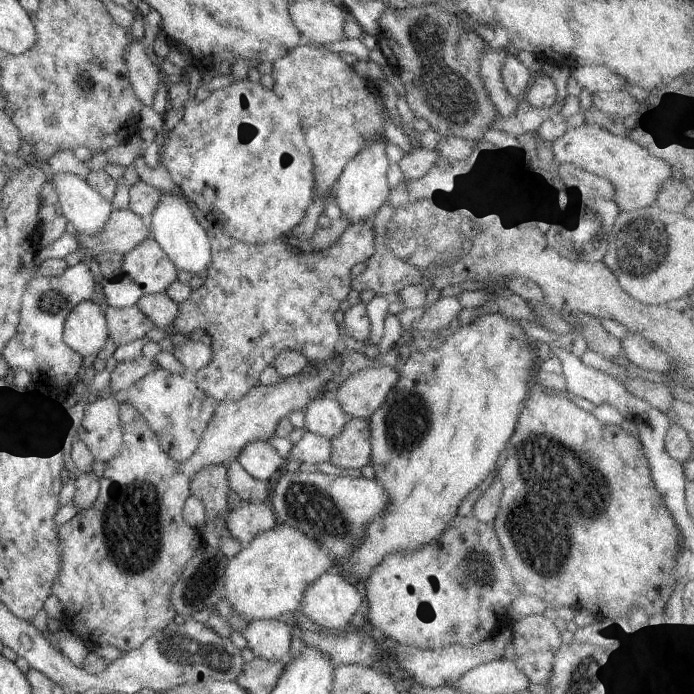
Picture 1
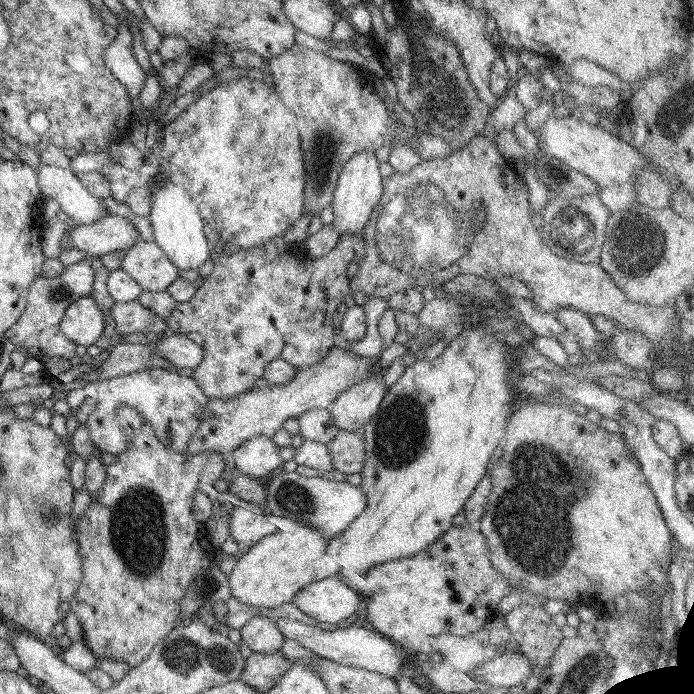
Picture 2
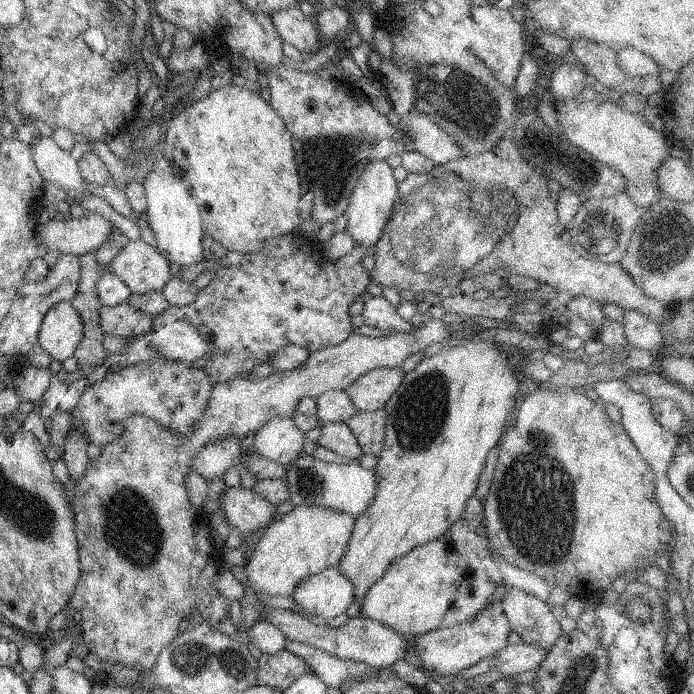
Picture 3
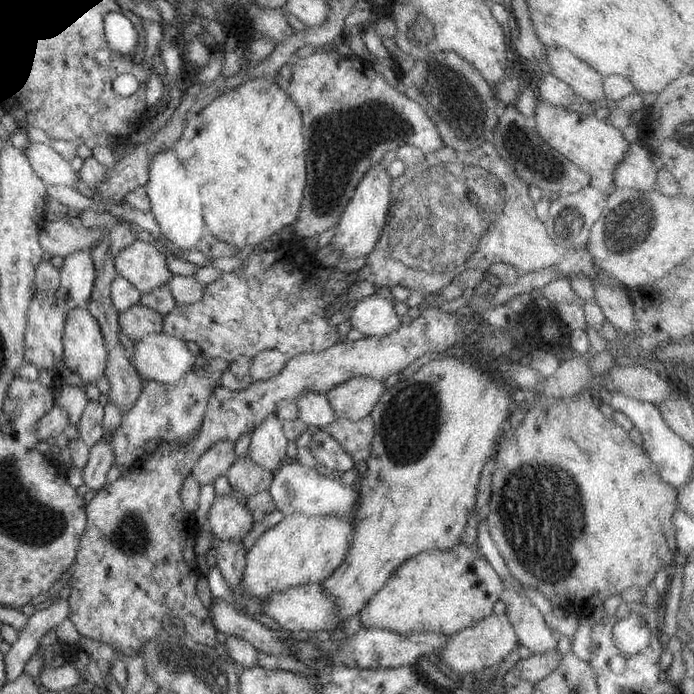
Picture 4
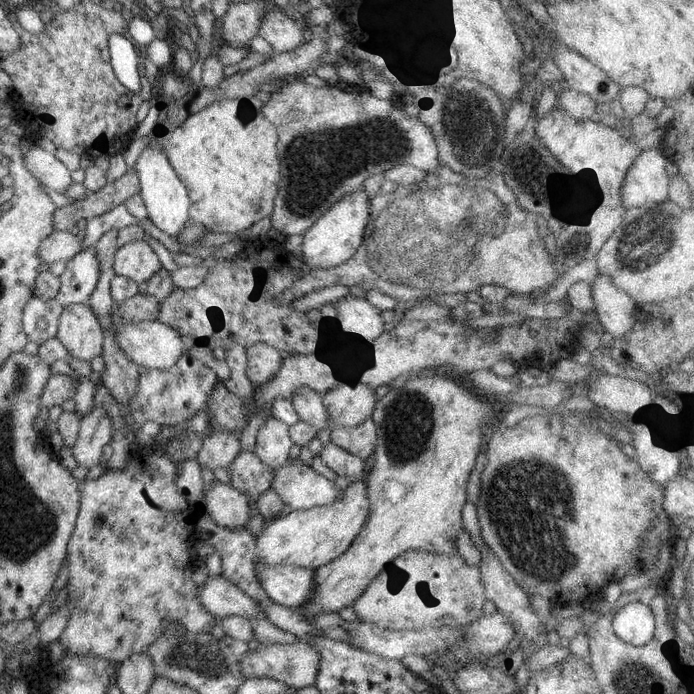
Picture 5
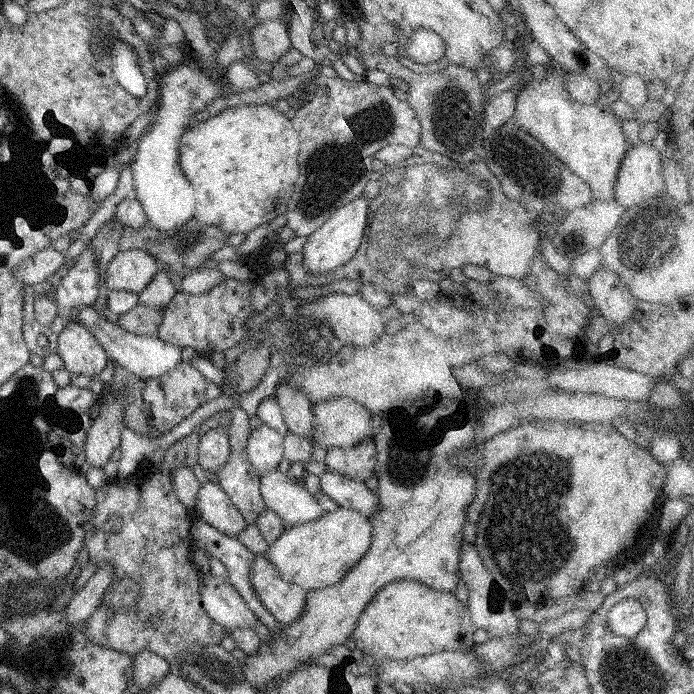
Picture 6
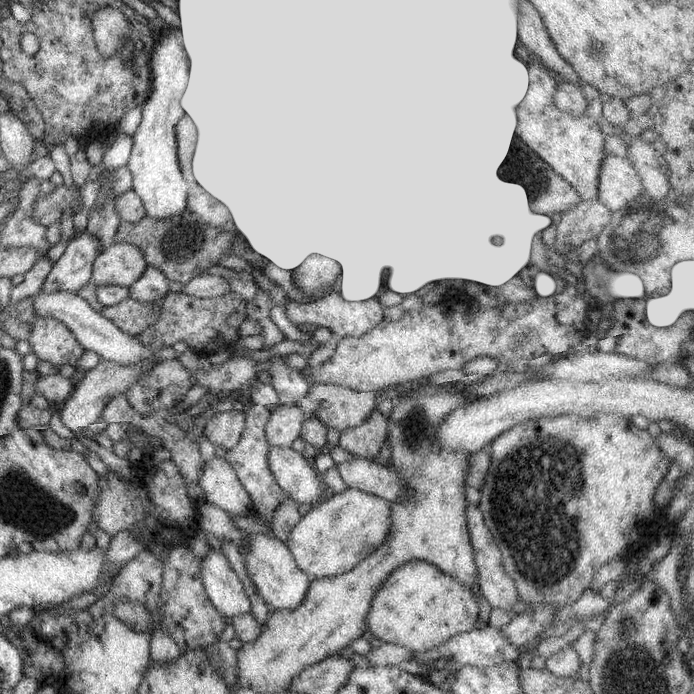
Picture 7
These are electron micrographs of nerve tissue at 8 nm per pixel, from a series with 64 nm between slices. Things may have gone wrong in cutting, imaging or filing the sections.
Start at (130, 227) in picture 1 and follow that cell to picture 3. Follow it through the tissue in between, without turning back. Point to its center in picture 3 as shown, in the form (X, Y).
(77, 237)

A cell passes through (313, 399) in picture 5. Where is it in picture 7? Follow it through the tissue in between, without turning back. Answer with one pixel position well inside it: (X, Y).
(291, 388)

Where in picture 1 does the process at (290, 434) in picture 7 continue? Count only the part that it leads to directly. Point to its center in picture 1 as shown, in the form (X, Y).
(259, 459)

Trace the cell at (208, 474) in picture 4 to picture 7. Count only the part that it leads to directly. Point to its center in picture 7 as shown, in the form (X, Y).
(223, 430)

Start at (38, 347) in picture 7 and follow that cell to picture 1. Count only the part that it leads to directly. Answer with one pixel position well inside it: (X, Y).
(85, 328)

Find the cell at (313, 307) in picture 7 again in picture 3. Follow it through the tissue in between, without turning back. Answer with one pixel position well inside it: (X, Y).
(377, 313)

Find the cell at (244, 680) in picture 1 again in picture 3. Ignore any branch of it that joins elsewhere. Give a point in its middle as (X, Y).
(279, 671)

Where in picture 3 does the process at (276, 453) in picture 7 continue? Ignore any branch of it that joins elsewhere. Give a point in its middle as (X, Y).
(344, 487)

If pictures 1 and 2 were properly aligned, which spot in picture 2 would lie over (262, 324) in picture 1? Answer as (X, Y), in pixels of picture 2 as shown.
(262, 331)

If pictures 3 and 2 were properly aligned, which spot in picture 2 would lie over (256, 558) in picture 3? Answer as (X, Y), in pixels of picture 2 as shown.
(249, 563)

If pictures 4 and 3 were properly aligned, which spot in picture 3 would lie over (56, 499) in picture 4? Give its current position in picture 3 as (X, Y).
(38, 477)

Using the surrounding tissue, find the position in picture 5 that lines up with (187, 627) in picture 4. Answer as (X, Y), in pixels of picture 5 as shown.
(185, 619)

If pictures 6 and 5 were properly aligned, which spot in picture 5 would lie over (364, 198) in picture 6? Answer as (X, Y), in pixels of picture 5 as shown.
(360, 200)

